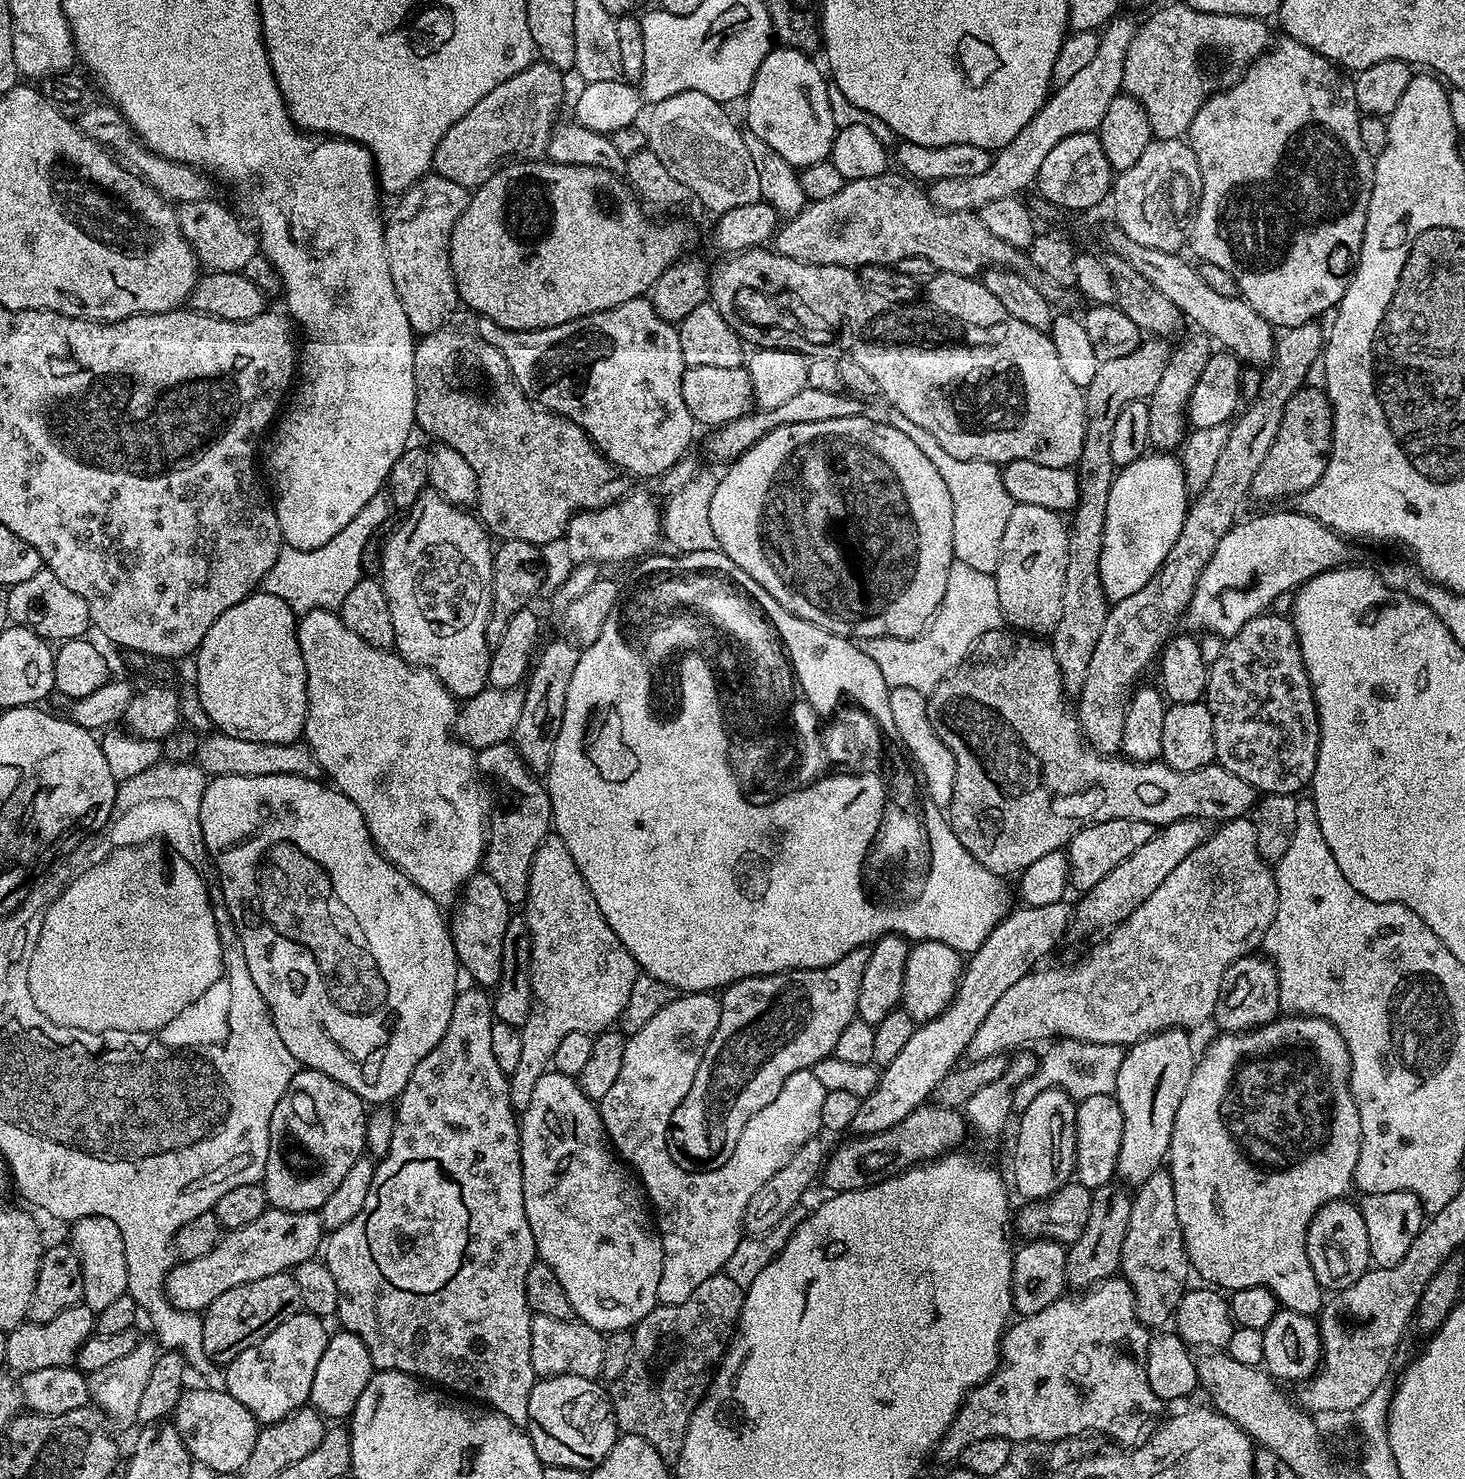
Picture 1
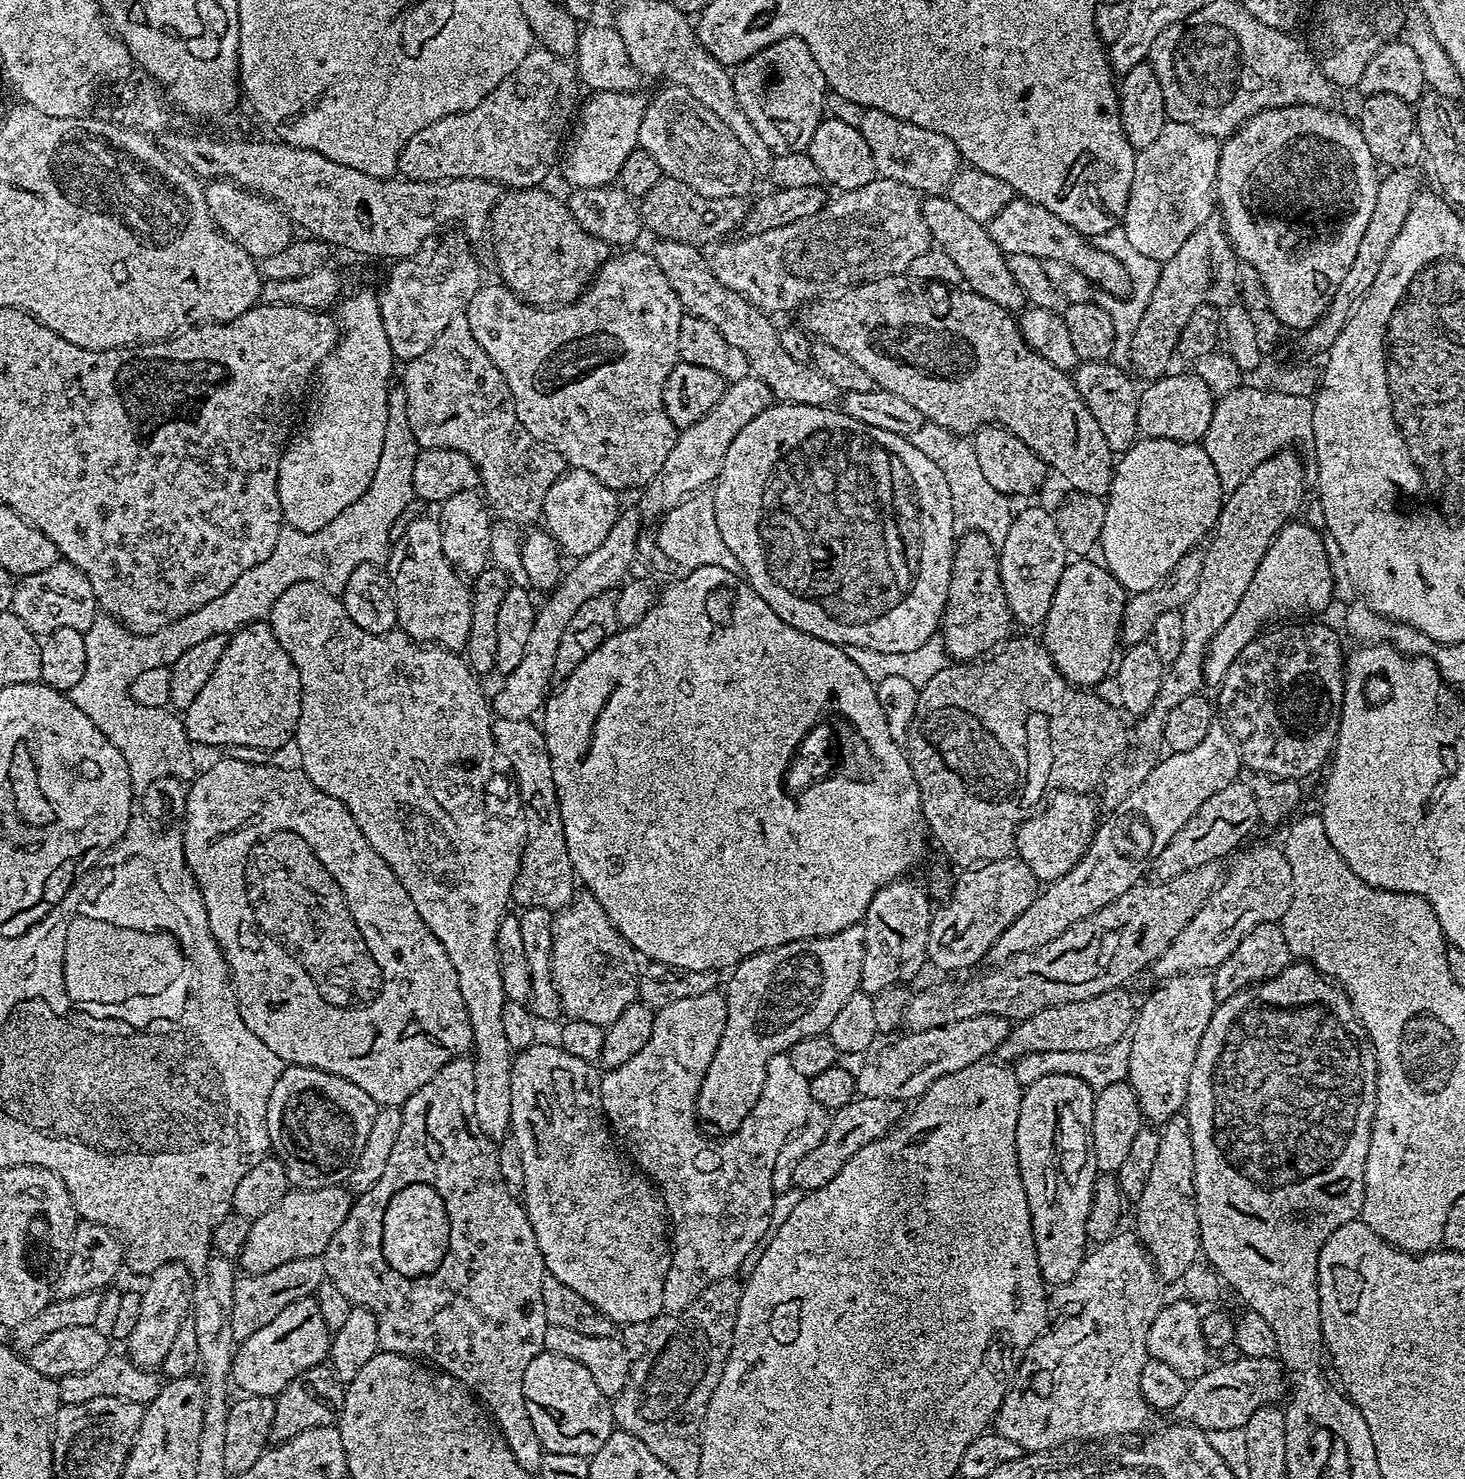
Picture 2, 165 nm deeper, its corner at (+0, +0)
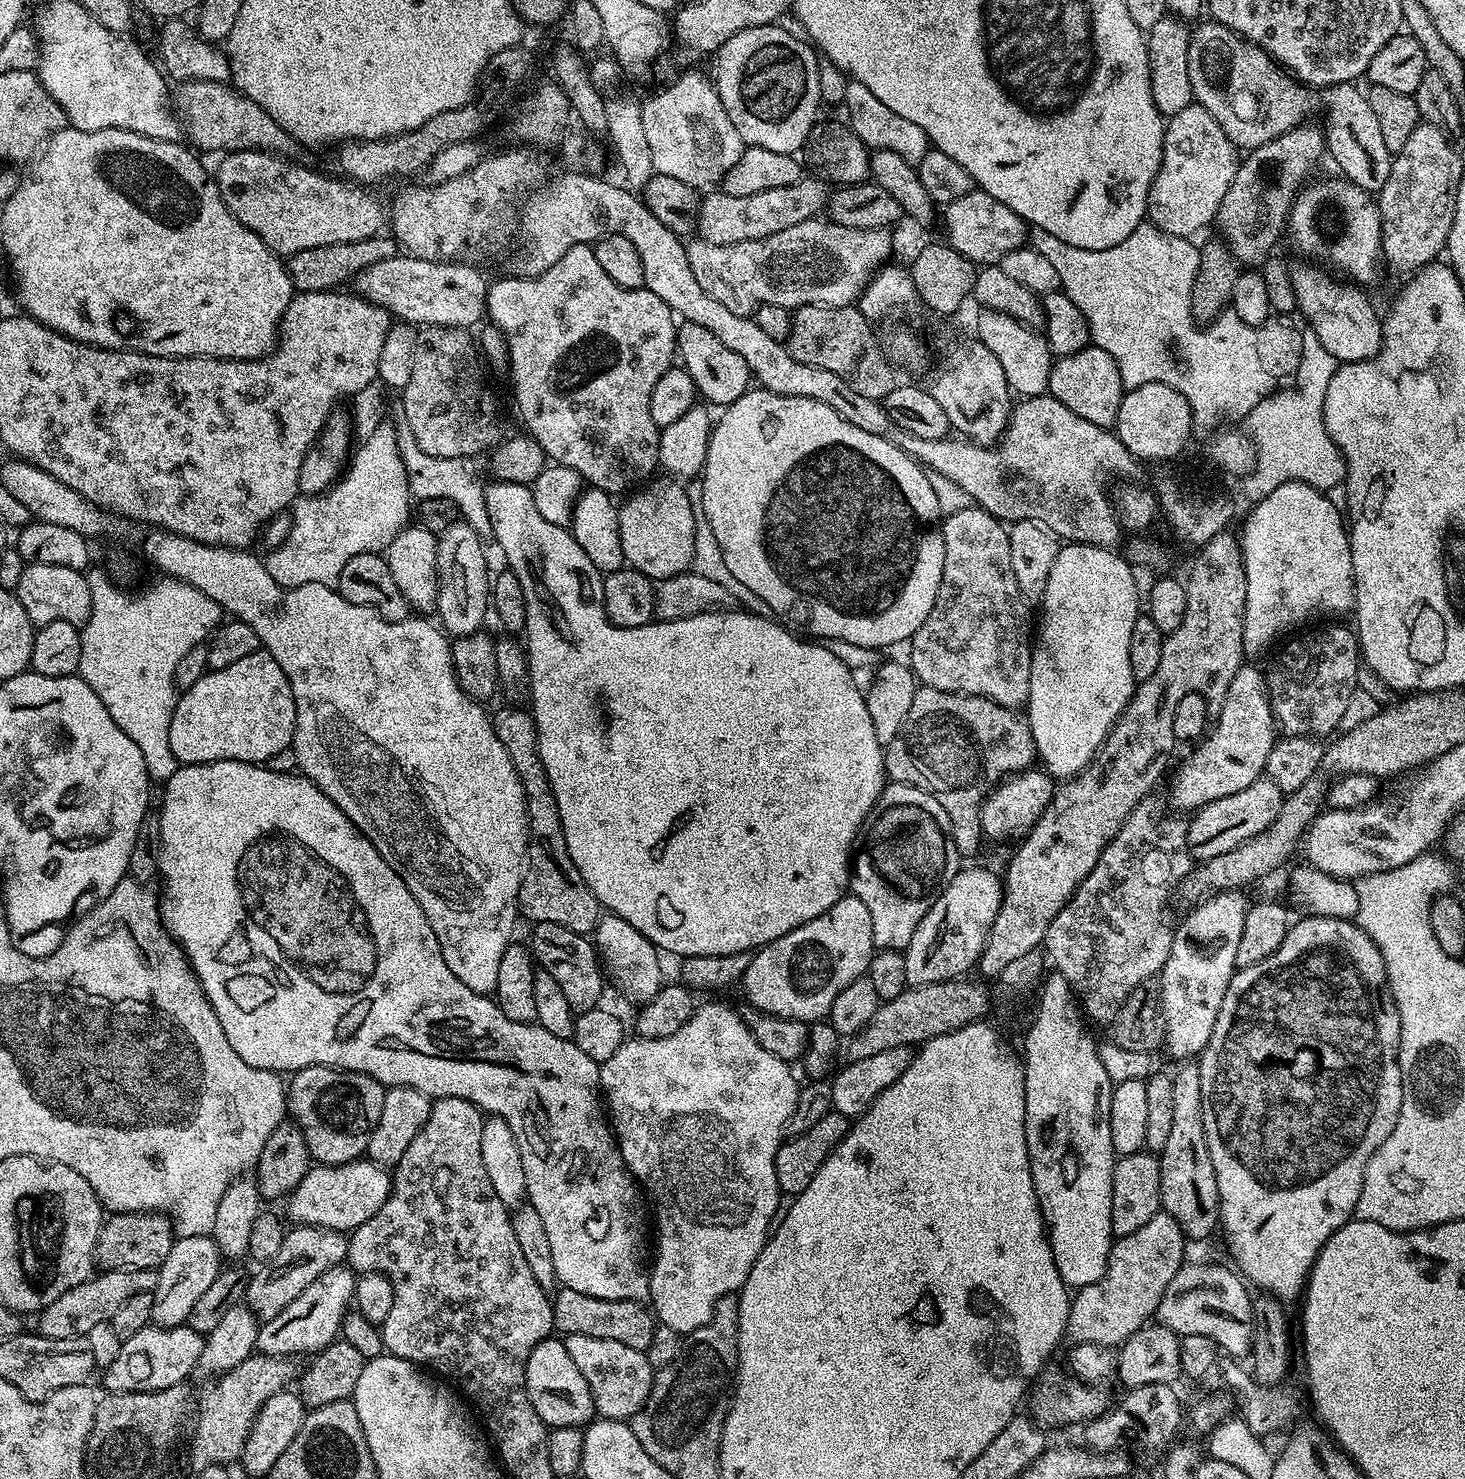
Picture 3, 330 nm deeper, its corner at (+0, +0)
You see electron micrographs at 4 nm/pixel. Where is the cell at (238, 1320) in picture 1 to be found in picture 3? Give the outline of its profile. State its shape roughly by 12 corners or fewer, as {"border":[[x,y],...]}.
{"border":[[292,1226],[251,1273],[246,1307],[282,1314],[318,1274],[348,1259],[348,1236]]}

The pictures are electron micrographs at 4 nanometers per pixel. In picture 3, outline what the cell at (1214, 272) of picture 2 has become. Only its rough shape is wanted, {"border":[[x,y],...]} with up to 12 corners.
{"border":[[1312,122],[1251,149],[1214,224],[1240,266],[1285,235],[1326,152]]}

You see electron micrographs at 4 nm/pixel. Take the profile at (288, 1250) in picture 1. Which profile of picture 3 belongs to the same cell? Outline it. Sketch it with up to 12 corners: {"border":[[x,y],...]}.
{"border":[[316,1164],[287,1197],[296,1226],[351,1234],[382,1210],[389,1169]]}

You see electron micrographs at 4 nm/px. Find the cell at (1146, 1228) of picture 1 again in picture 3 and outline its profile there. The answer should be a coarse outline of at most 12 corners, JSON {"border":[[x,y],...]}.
{"border":[[1196,1062],[1171,1073],[1160,1203],[1189,1241],[1220,1224]]}

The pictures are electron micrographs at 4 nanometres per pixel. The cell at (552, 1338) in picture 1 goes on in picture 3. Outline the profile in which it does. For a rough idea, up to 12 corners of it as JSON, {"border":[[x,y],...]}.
{"border":[[564,1336],[596,1416],[631,1421],[652,1389],[647,1355]]}

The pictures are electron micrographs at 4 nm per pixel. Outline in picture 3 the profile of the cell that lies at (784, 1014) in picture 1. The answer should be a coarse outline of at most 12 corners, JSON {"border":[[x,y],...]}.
{"border":[[862,898],[753,955],[742,981],[766,1015],[820,1022],[865,975]]}

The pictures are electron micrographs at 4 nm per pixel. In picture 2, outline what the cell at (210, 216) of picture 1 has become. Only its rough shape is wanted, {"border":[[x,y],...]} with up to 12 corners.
{"border":[[232,179],[205,183],[216,227],[259,262],[286,250],[280,205]]}

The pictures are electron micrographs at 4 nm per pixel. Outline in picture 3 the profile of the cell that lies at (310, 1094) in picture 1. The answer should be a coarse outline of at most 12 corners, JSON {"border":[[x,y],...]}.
{"border":[[311,1064],[286,1112],[316,1164],[367,1153],[385,1085]]}

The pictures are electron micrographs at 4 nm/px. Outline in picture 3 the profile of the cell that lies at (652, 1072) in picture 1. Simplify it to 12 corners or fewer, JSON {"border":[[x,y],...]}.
{"border":[[739,1011],[600,1065],[687,1334],[777,1219],[793,1065]]}

